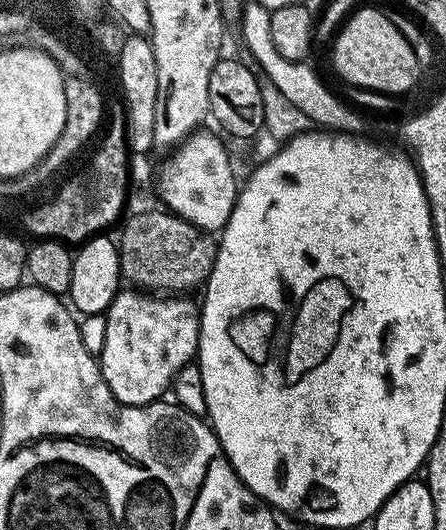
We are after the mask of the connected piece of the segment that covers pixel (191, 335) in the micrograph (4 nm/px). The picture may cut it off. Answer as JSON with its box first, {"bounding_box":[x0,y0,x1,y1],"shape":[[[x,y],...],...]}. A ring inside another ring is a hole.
{"bounding_box":[98,289,200,407],"shape":[[[121,289],[106,314],[106,341],[98,362],[108,394],[125,407],[157,402],[185,365],[184,351],[197,346],[200,338],[197,304],[192,304],[188,297],[161,297],[156,293]]]}

